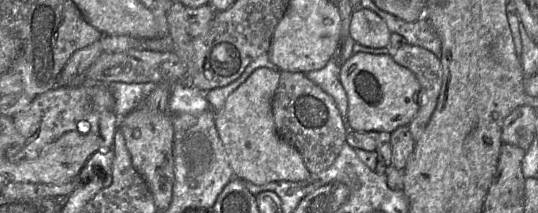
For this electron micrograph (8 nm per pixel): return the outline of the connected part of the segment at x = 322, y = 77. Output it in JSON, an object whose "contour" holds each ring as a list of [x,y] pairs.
{"contour":[[[331,58],[323,68],[309,71],[306,76],[334,99],[348,131],[350,129],[347,120],[348,99],[339,79],[339,70],[340,66]]]}

